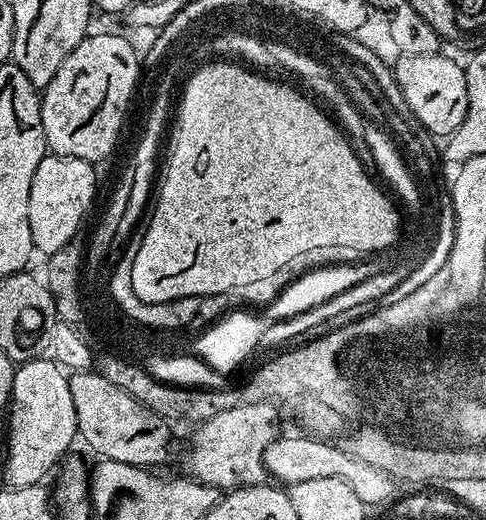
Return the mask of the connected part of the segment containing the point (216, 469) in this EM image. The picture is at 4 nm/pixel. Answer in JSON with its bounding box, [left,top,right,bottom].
[185,401,279,488]

